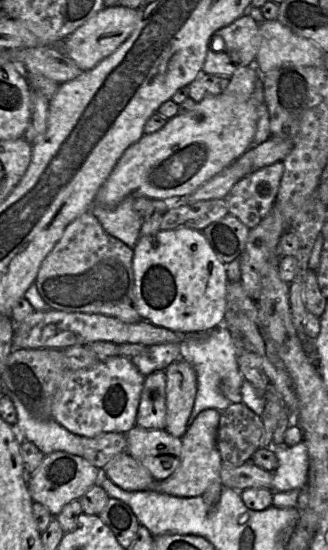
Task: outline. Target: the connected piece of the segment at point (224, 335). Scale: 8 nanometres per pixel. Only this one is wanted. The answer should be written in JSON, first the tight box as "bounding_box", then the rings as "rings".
{"bounding_box":[180,324,240,427],"rings":[[[223,324],[212,330],[199,333],[202,334],[188,336],[188,338],[180,343],[180,358],[191,364],[197,375],[197,394],[187,427],[190,427],[197,416],[206,409],[216,409],[222,412],[233,404],[232,401],[222,394],[219,385],[221,380],[229,373],[240,371],[238,353],[230,332]]]}

